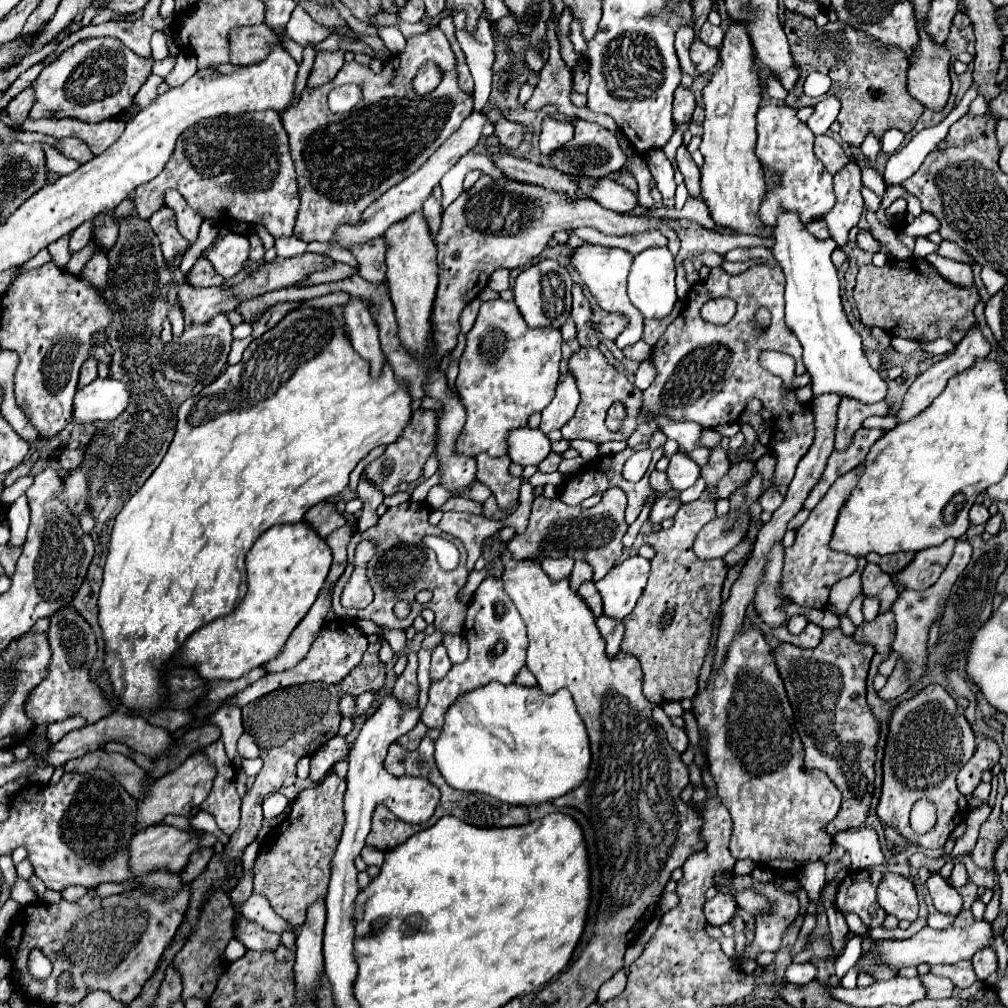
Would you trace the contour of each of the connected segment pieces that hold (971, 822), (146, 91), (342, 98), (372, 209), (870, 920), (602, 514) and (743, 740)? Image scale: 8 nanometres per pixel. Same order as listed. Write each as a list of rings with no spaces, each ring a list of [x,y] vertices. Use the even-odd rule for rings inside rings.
[[[981,806],[977,810],[973,810],[969,816],[967,816],[967,834],[965,838],[967,840],[975,840],[977,838],[977,832],[979,832],[979,826],[985,822],[985,818],[991,814],[991,808],[989,806]]]
[[[151,74],[149,80],[141,86],[141,90],[135,94],[135,100],[133,100],[131,108],[127,108],[127,112],[123,112],[121,120],[123,120],[123,122],[129,122],[137,112],[141,112],[141,110],[147,108],[151,102],[155,102],[155,98],[157,98],[157,86],[159,86],[161,82],[163,82],[163,80],[161,80],[159,76]]]
[[[345,84],[345,86],[339,86],[335,88],[331,94],[329,94],[329,108],[331,112],[335,114],[341,114],[341,112],[349,112],[351,108],[355,108],[359,104],[359,100],[363,100],[363,92],[357,84]]]
[[[471,112],[471,116],[467,116],[467,120],[463,120],[463,124],[459,126],[459,130],[453,132],[453,136],[451,136],[447,142],[443,142],[443,144],[435,150],[435,154],[433,154],[417,172],[413,172],[409,178],[405,178],[403,182],[399,182],[395,188],[391,188],[391,190],[389,190],[387,194],[383,194],[379,200],[375,200],[375,202],[363,212],[363,218],[361,218],[359,224],[355,224],[355,226],[341,226],[341,228],[337,230],[335,244],[343,246],[343,248],[351,248],[351,244],[367,242],[367,240],[371,240],[371,238],[375,238],[375,236],[381,236],[391,224],[405,220],[407,214],[413,214],[413,212],[421,210],[423,202],[427,200],[427,196],[431,194],[431,190],[439,184],[439,180],[443,178],[443,174],[445,174],[447,170],[451,170],[463,154],[467,154],[469,150],[473,150],[473,148],[477,146],[479,136],[481,136],[483,126],[485,126],[487,120],[489,120],[489,114],[487,114],[487,112]]]
[[[859,870],[851,872],[839,886],[837,890],[837,908],[839,912],[855,912],[863,924],[869,928],[877,928],[885,920],[885,910],[877,904],[877,882],[879,882],[881,872],[869,872],[869,870]]]
[[[609,488],[607,492],[603,492],[601,502],[589,510],[583,510],[579,506],[567,506],[557,498],[539,496],[533,502],[527,530],[523,534],[513,536],[513,540],[507,542],[507,548],[517,560],[533,558],[541,562],[547,556],[571,556],[575,560],[585,560],[593,566],[595,580],[601,580],[613,568],[613,564],[619,560],[623,552],[621,538],[627,532],[627,524],[623,518],[625,504],[627,498],[619,488]]]
[[[749,628],[749,630],[743,630],[739,636],[735,636],[735,640],[731,642],[729,652],[727,652],[725,666],[719,670],[719,674],[715,674],[713,680],[709,680],[707,690],[703,694],[697,694],[693,698],[693,714],[695,714],[697,722],[699,722],[699,726],[707,732],[707,742],[709,742],[707,744],[709,770],[711,770],[715,782],[717,782],[717,794],[719,794],[723,806],[729,810],[731,820],[733,820],[733,836],[731,836],[731,846],[729,846],[733,858],[735,860],[751,858],[753,862],[767,864],[767,866],[771,866],[775,870],[797,870],[805,862],[819,860],[825,854],[829,854],[831,846],[833,846],[833,838],[829,834],[825,834],[825,826],[831,822],[831,818],[837,816],[837,810],[839,810],[839,804],[841,804],[841,792],[835,788],[835,784],[823,772],[817,770],[817,776],[813,776],[809,770],[805,770],[805,766],[803,766],[803,746],[801,746],[799,732],[795,728],[793,710],[791,710],[791,704],[787,700],[787,694],[785,694],[785,688],[783,688],[783,680],[777,674],[771,650],[769,650],[769,646],[767,646],[767,642],[763,638],[763,632],[759,628]]]

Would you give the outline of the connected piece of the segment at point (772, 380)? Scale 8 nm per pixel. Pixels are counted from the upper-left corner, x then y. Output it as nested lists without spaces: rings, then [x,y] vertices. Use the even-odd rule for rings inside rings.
[[[753,264],[749,270],[737,276],[727,274],[723,268],[711,268],[709,280],[691,288],[685,310],[655,344],[657,376],[653,384],[643,392],[643,412],[667,416],[671,420],[691,420],[703,428],[737,422],[745,412],[747,402],[751,398],[759,398],[763,406],[773,412],[771,452],[777,464],[769,490],[777,490],[781,484],[791,484],[797,462],[807,454],[815,438],[815,416],[811,412],[811,406],[803,406],[797,400],[795,390],[783,394],[783,380],[761,368],[757,362],[761,350],[779,350],[795,358],[797,376],[805,372],[805,366],[801,362],[801,344],[783,320],[783,306],[781,268]],[[723,296],[731,298],[737,304],[733,320],[725,326],[701,320],[699,308],[707,300]],[[759,308],[767,308],[771,312],[771,322],[765,328],[757,328],[753,322]]]

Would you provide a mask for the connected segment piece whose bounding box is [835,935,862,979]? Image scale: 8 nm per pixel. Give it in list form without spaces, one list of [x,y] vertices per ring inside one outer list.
[[[859,935],[852,937],[844,950],[844,953],[835,961],[835,975],[841,979],[852,968],[861,956],[862,938]]]

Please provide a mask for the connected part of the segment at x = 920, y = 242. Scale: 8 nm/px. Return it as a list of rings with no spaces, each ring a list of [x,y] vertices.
[[[917,238],[913,254],[915,254],[917,258],[925,258],[925,256],[933,254],[937,248],[939,248],[939,246],[937,246],[937,244],[933,244],[929,238]]]

